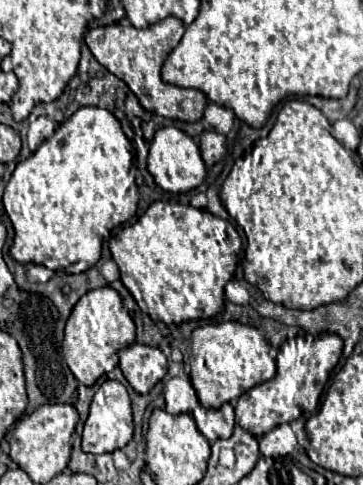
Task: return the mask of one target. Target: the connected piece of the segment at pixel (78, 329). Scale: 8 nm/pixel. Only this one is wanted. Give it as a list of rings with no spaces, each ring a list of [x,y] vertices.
[[[101,287],[85,293],[75,303],[65,325],[63,357],[77,381],[91,387],[103,373],[109,373],[119,363],[117,353],[129,347],[133,341],[135,323],[123,307],[119,293],[113,287]]]

